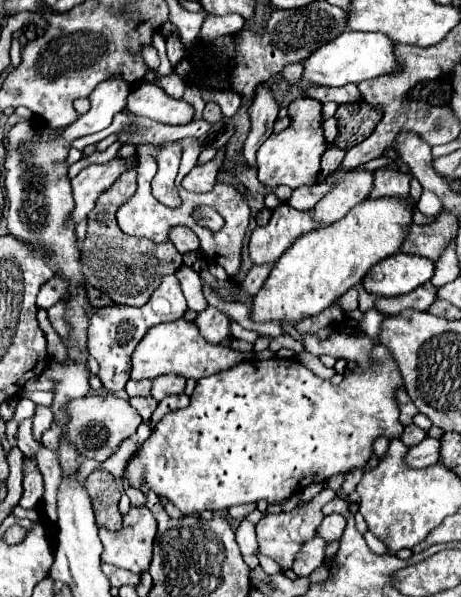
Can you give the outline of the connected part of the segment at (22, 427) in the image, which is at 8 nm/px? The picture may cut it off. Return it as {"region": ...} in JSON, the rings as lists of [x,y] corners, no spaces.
{"region":[[[23,419],[17,427],[17,445],[19,449],[23,451],[25,457],[33,457],[35,451],[41,447],[35,439],[33,439],[33,433],[31,433],[31,423],[33,419]]]}

